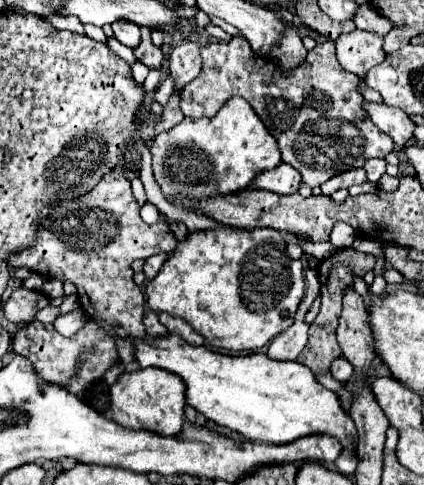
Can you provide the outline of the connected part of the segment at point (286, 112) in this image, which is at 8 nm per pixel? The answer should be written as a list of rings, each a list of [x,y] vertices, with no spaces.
[[[234,37],[230,43],[222,43],[222,41],[206,43],[202,47],[202,61],[204,61],[204,69],[200,77],[190,81],[182,91],[182,101],[180,101],[182,113],[186,117],[214,117],[226,99],[236,95],[244,97],[252,105],[256,115],[262,119],[270,135],[278,141],[282,161],[298,169],[302,175],[302,181],[306,181],[306,185],[310,187],[320,187],[334,175],[340,175],[348,169],[362,167],[366,159],[386,157],[388,153],[394,151],[392,137],[376,129],[368,111],[362,107],[364,97],[358,91],[358,83],[362,79],[346,71],[338,63],[334,53],[334,41],[318,43],[312,51],[308,51],[306,61],[294,69],[284,69],[278,63],[274,63],[270,57],[256,55],[242,37]]]

